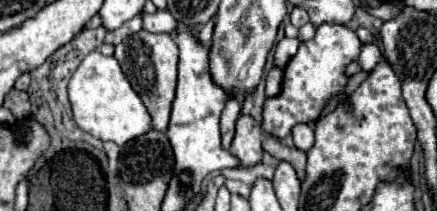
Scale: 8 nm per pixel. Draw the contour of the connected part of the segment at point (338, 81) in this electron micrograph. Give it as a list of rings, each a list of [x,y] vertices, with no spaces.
[[[324,23],[316,29],[316,37],[300,43],[298,53],[288,61],[284,69],[284,79],[280,93],[268,97],[264,101],[262,111],[262,129],[278,139],[292,135],[292,129],[298,123],[314,123],[320,119],[324,107],[340,95],[348,85],[346,65],[358,59],[360,55],[360,39],[354,29],[346,25],[330,25]]]

